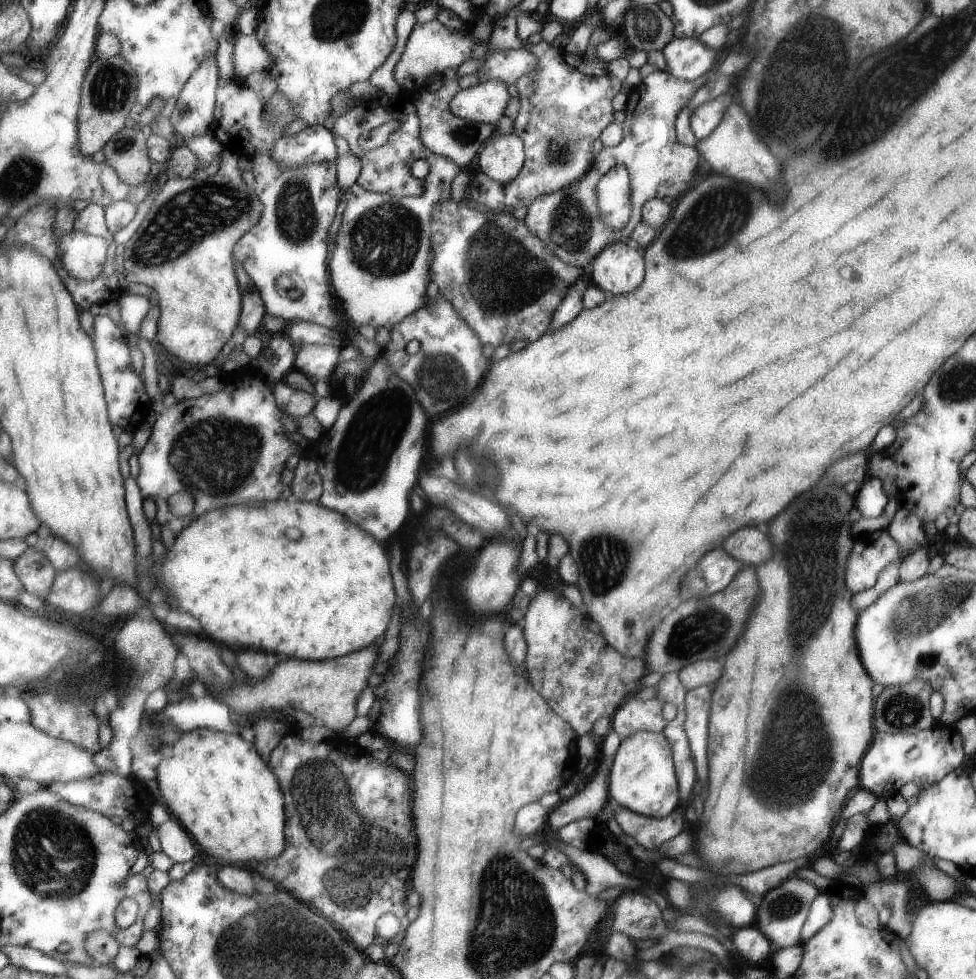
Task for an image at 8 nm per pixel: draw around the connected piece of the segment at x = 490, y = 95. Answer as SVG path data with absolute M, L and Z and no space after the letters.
M489 80L465 90L459 89L451 96L448 110L462 119L495 125L503 116L509 97L507 85L499 80Z

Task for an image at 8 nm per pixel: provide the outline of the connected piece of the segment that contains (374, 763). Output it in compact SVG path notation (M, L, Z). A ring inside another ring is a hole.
M298 733L287 734L281 741L281 744L275 748L271 753L268 765L280 780L281 788L285 792L285 800L287 800L287 814L289 814L289 822L287 822L287 834L289 834L288 846L285 849L285 854L280 854L279 864L275 864L275 860L271 862L251 862L251 868L263 874L269 880L277 880L277 886L290 893L295 897L312 906L313 909L320 912L325 917L329 918L335 926L341 925L343 932L353 939L353 942L361 949L369 948L371 944L380 944L386 947L388 944L399 945L404 941L407 934L409 922L407 912L409 908L405 907L403 900L410 892L411 880L414 866L417 862L419 850L417 850L417 832L415 832L416 822L413 818L413 796L415 794L415 782L412 775L405 773L401 767L395 764L387 764L385 761L379 761L371 756L369 751L362 751L355 741L347 737L335 737L334 739L324 741L308 741ZM387 913L395 913L399 918L401 926L399 932L391 938L391 940L384 939L379 933L377 922Z

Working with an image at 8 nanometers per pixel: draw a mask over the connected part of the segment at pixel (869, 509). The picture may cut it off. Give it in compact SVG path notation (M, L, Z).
M868 476L861 482L853 495L852 506L861 513L861 517L879 516L887 502L884 491L883 482L877 476Z

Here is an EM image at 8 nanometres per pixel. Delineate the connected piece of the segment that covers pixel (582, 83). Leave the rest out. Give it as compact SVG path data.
M521 40L521 47L533 56L537 56L537 66L523 74L513 85L517 90L519 110L512 122L511 133L518 135L524 143L524 164L520 172L511 182L500 183L490 179L481 171L472 173L467 194L469 200L476 204L483 204L489 210L513 210L521 206L529 206L537 197L555 192L565 185L571 185L587 175L591 168L593 156L591 143L598 138L600 132L613 123L614 108L611 99L619 92L621 84L607 69L607 63L600 58L585 58L557 48L551 48L547 42L529 44Z

